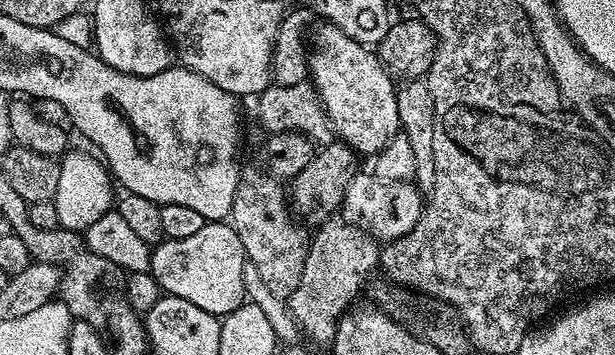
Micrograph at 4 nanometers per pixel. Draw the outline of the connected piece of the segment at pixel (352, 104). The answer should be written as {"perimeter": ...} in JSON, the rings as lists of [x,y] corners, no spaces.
{"perimeter":[[[317,21],[310,30],[308,74],[337,137],[359,155],[377,155],[401,131],[397,87],[377,53],[350,40],[329,21]]]}

